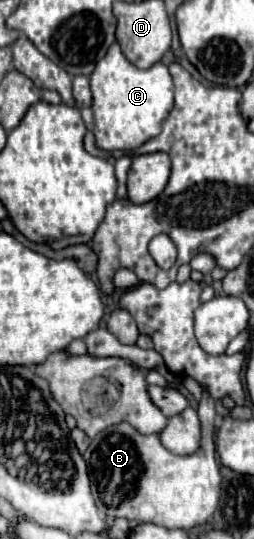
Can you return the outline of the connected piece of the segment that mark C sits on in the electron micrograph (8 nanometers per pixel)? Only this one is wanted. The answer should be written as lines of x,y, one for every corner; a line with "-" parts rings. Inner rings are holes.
113,43
89,79
93,93
91,109
95,113
93,133
99,149
137,149
161,133
163,121
173,109
173,79
167,65
155,63
149,69
139,69
127,61
119,43

